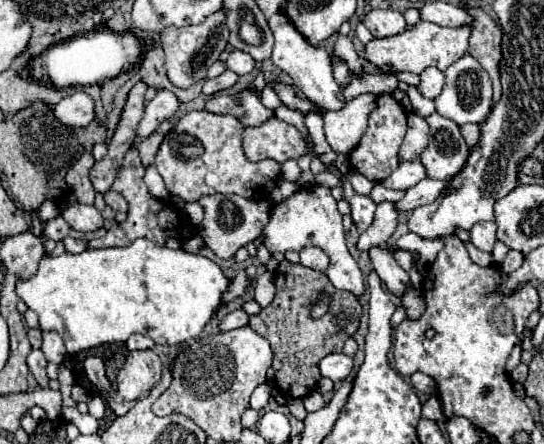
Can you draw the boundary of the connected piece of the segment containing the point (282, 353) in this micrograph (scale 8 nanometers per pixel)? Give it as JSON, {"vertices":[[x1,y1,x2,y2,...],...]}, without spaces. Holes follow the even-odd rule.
{"vertices":[[281,261,275,271,275,299,263,307,257,315,249,317,249,325,253,331,263,335,273,349,273,369,275,383,285,397,301,399,315,391,319,375,319,361,329,353,341,353,345,339,349,339,357,327,357,309,361,317,361,305,355,295,347,291,337,291,325,273,307,269,303,265,293,265,289,261],[327,293,331,297,331,305,323,317,313,317,311,307,319,301,319,295]]}

